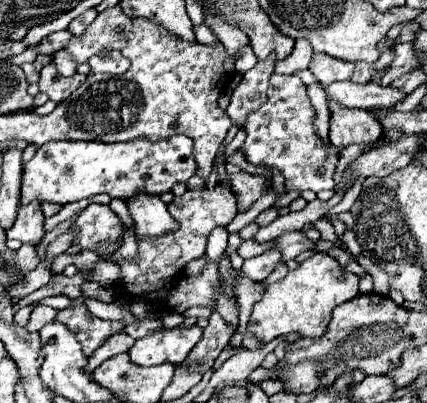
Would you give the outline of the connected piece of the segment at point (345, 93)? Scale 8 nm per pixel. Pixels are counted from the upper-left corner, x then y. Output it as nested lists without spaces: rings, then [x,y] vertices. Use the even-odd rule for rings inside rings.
[[[335,82],[325,88],[327,98],[337,100],[341,106],[347,108],[391,108],[397,102],[405,100],[405,92],[399,92],[391,86],[379,86],[377,82],[355,84],[355,82]]]

